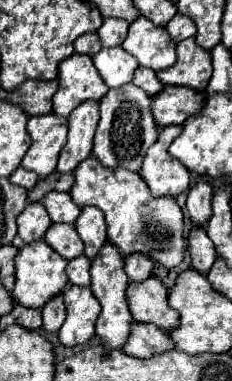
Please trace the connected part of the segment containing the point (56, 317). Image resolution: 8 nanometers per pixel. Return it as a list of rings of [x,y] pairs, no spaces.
[[[55,294],[43,308],[43,328],[49,332],[57,332],[65,320],[65,302],[63,302],[63,294]]]

